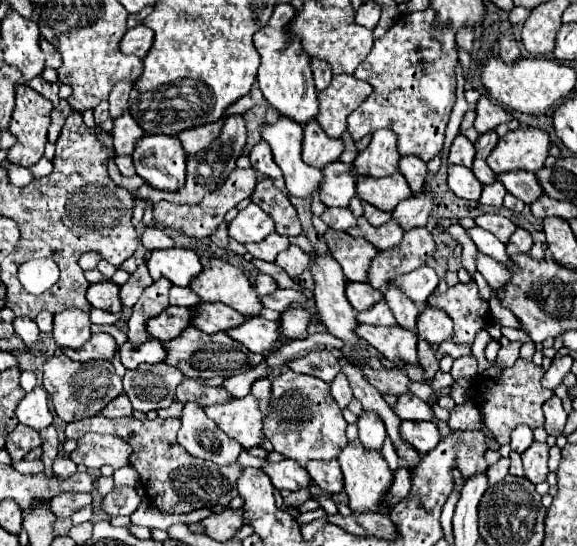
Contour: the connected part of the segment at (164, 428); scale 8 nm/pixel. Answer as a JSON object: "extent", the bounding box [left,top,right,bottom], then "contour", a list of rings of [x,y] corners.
{"extent":[65,415,241,513],"contour":[[[103,415],[97,417],[89,417],[89,419],[81,419],[81,421],[73,421],[67,425],[65,435],[71,439],[79,439],[83,437],[87,431],[99,431],[99,433],[113,433],[119,435],[121,439],[125,439],[133,453],[131,453],[131,465],[135,467],[135,471],[141,477],[141,483],[147,489],[149,497],[159,497],[159,499],[151,499],[155,501],[161,509],[171,511],[171,513],[191,513],[193,509],[201,509],[201,507],[215,507],[215,505],[223,505],[227,507],[229,501],[233,497],[237,497],[237,489],[235,489],[235,481],[239,477],[239,469],[241,465],[227,465],[227,467],[215,467],[211,461],[205,459],[197,459],[193,455],[189,455],[179,443],[177,443],[177,431],[181,427],[179,419],[145,419],[139,421],[135,417],[119,417],[119,419],[109,419]]]}

